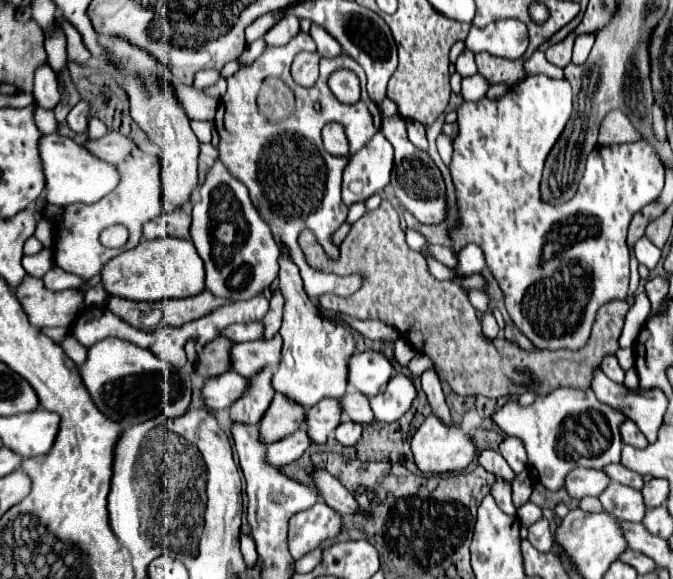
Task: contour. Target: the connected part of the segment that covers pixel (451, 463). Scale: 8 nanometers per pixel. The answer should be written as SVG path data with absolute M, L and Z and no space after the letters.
M431 414L413 434L411 452L415 458L415 466L423 474L443 474L443 472L459 472L459 470L467 468L471 464L471 460L475 458L477 450L475 450L475 444L471 442L471 438L467 434L463 434L457 424L445 428L445 424L441 424L441 420L437 420L437 416Z

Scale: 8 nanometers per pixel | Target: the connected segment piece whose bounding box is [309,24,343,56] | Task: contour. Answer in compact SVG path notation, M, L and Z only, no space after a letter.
M311 24L309 34L317 44L317 54L319 56L339 56L339 54L343 54L341 46L335 40L331 40L331 36L329 36L329 32L325 32L325 28L321 28L317 24Z

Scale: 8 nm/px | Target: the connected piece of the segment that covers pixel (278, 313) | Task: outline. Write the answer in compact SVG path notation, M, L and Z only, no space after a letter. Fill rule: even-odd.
M273 288L273 296L271 296L271 308L269 312L265 314L265 318L261 320L263 324L263 340L271 340L279 328L281 328L281 322L283 322L283 294L279 288Z

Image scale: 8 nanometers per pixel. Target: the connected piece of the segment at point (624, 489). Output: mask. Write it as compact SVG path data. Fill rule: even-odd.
M611 482L599 496L603 510L619 520L629 522L641 522L641 516L645 516L645 504L641 500L641 492L633 490L629 486Z

